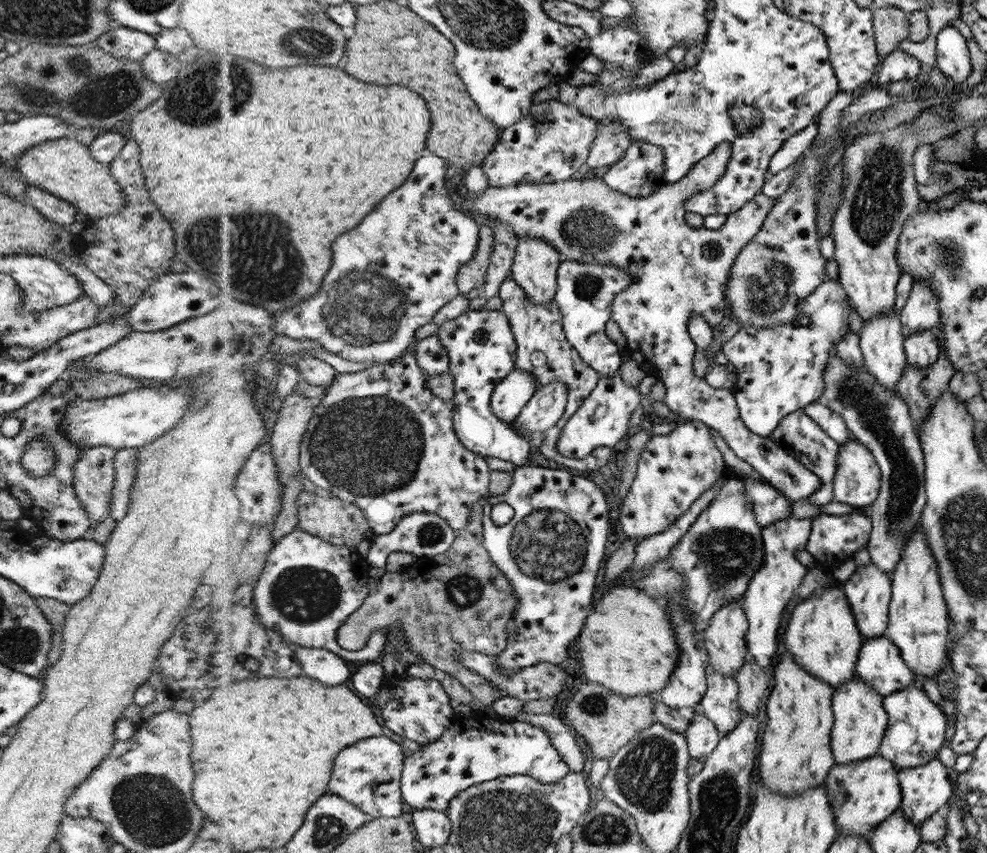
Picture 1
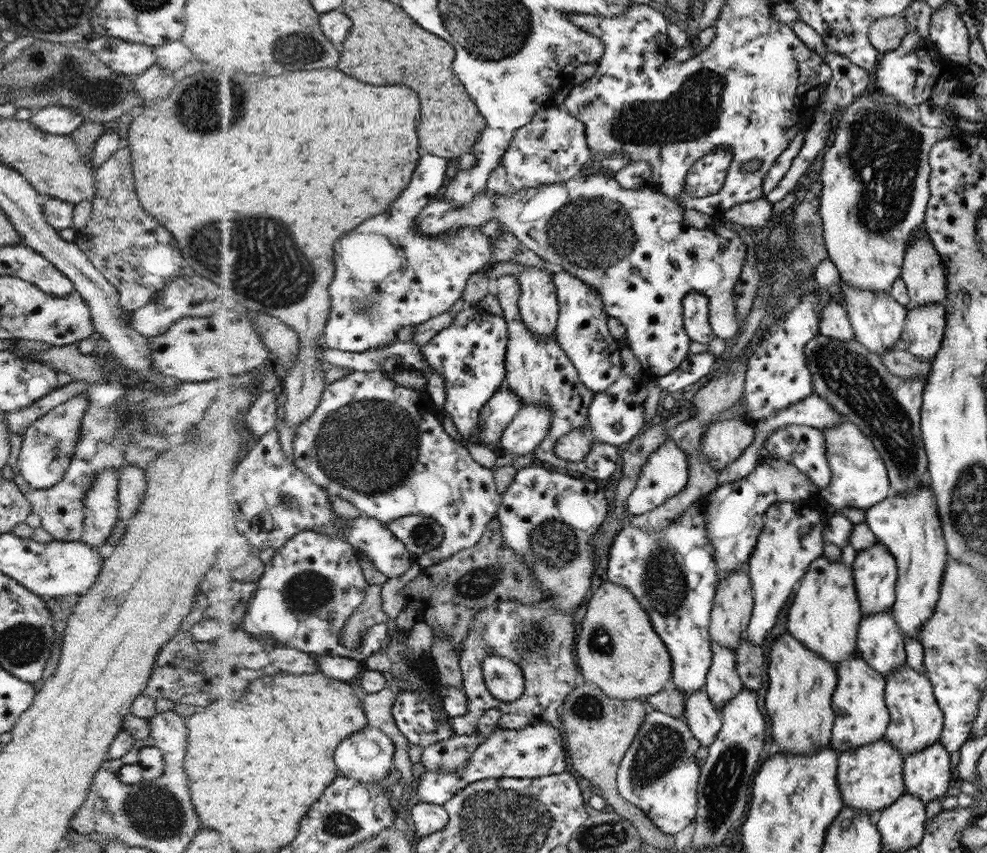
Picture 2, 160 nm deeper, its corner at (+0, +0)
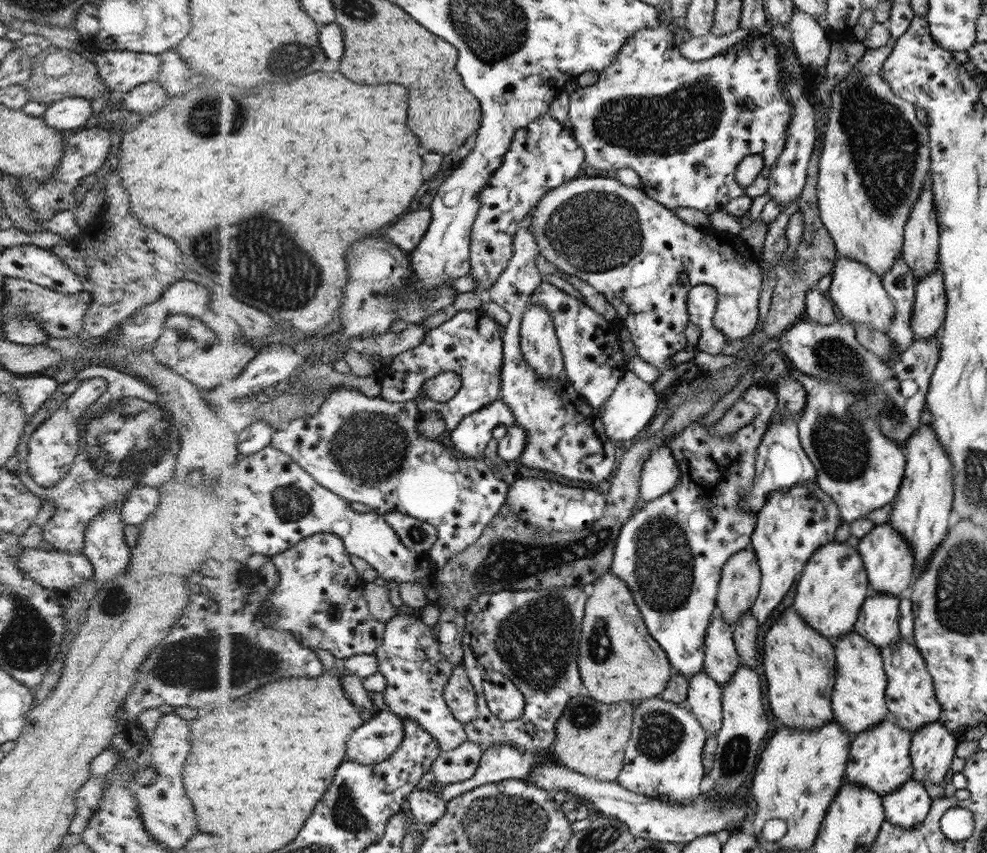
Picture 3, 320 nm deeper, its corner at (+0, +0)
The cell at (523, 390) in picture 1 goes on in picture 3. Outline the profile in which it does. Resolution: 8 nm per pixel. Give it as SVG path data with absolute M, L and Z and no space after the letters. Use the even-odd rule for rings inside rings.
M501 398L467 416L456 430L451 431L451 440L458 451L476 459L483 456L484 449L492 440L492 430L500 424L508 428L515 424L514 413Z

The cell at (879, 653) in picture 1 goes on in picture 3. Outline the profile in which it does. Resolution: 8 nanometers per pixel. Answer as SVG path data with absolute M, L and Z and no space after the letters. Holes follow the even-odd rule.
M872 593L872 598L863 604L854 631L878 648L899 643L902 636L899 629L902 618L899 600L900 597L886 593Z

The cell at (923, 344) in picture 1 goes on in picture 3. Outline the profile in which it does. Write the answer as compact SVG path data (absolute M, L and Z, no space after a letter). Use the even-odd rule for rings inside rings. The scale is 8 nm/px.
M938 268L923 276L916 286L916 304L911 316L915 340L927 339L942 329L946 307L943 272Z

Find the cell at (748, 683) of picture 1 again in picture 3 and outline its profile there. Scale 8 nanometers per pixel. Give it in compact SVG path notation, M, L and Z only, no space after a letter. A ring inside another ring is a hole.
M748 611L732 630L734 644L741 664L746 664L748 668L756 668L759 657L756 638L758 638L759 628L758 622L752 616L752 611Z

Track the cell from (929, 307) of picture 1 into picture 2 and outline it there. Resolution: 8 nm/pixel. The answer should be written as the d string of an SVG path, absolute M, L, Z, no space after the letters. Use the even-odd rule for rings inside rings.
M924 229L917 239L912 241L906 251L906 260L904 260L902 274L900 279L906 282L907 291L910 293L912 304L910 308L925 305L928 303L944 303L947 296L945 284L947 284L944 273L944 266L940 263L940 257L932 241L929 239L927 230Z

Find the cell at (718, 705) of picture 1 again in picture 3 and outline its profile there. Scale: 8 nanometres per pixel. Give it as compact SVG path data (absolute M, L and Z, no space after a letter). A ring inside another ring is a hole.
M718 607L714 612L711 628L706 640L706 668L708 676L714 679L721 688L735 676L741 661L737 654L733 640L733 630L726 621Z

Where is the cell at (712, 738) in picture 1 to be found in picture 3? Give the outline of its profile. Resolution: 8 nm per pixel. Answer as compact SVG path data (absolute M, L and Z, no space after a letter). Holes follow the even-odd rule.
M706 671L688 678L690 690L685 704L708 734L717 737L723 726L723 689Z

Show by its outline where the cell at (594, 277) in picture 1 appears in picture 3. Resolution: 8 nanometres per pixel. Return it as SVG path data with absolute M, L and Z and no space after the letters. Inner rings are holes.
M546 281L539 284L529 302L542 304L551 312L563 353L565 376L575 385L583 403L590 406L595 415L600 416L601 407L611 399L612 392L619 387L619 380L626 374L626 362L619 340L616 340L618 333L612 332L610 321L606 322L590 305L578 301Z

